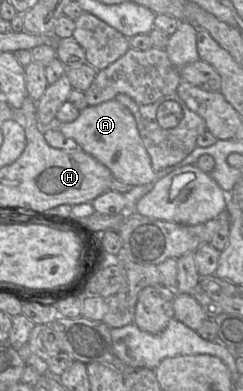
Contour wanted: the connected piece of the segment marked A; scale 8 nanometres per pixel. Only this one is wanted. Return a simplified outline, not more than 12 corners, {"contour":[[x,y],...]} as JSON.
{"contour":[[116,99],[54,120],[131,186],[154,182],[135,118]]}

